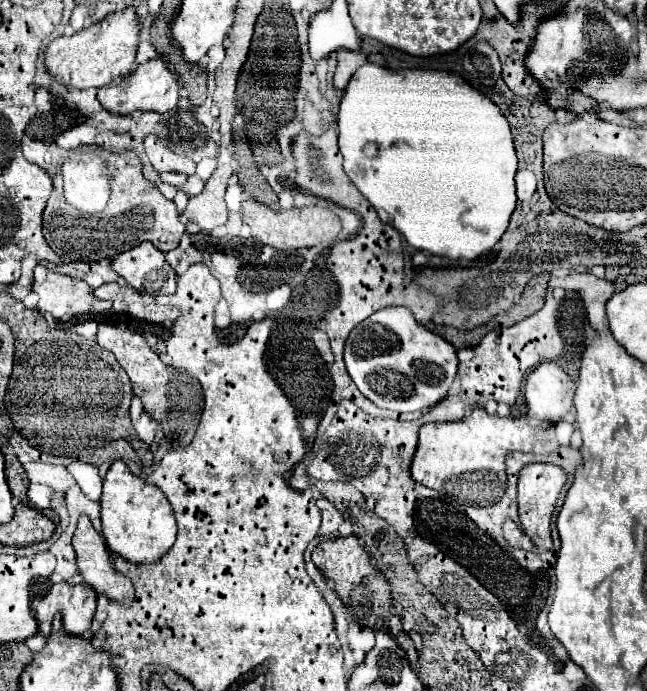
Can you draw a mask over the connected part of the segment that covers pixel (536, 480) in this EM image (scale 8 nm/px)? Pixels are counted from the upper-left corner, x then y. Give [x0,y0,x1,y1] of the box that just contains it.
[519,464,567,550]

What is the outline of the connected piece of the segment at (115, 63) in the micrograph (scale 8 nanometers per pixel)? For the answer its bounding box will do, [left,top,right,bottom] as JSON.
[45,8,139,88]

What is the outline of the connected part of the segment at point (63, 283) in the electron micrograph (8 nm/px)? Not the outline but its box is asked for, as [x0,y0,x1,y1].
[31,266,109,320]

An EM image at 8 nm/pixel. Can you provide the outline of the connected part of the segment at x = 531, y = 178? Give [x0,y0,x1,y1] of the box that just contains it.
[515,170,535,200]

